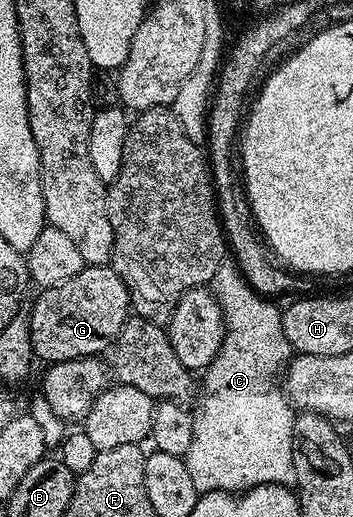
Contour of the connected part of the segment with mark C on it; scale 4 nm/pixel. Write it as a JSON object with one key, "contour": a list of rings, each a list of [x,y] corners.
{"contour":[[[224,262],[221,266],[217,266],[217,274],[213,274],[213,278],[211,279],[211,283],[209,285],[211,289],[211,293],[215,296],[216,302],[221,306],[221,310],[223,311],[223,321],[225,322],[225,326],[227,327],[227,333],[223,336],[223,345],[221,346],[221,350],[217,354],[217,358],[213,358],[213,362],[211,365],[205,369],[205,371],[202,373],[203,376],[203,384],[201,380],[201,387],[198,389],[197,392],[197,401],[199,400],[199,405],[196,406],[196,408],[193,408],[193,415],[195,418],[195,421],[193,422],[193,442],[189,442],[189,450],[186,454],[186,462],[187,462],[187,469],[189,470],[189,478],[193,478],[193,486],[199,493],[209,492],[209,491],[225,491],[225,492],[231,492],[231,493],[242,493],[247,492],[253,487],[259,487],[262,484],[282,484],[282,485],[294,485],[295,484],[295,472],[294,472],[294,424],[295,419],[297,417],[296,409],[293,407],[290,400],[287,398],[286,391],[281,387],[281,373],[286,369],[292,355],[293,355],[293,349],[291,347],[290,342],[285,338],[285,332],[283,330],[283,313],[281,311],[280,305],[278,304],[274,299],[271,298],[264,298],[259,296],[250,286],[249,282],[245,282],[245,278],[243,275],[239,272],[239,267],[235,265],[233,262]]]}

